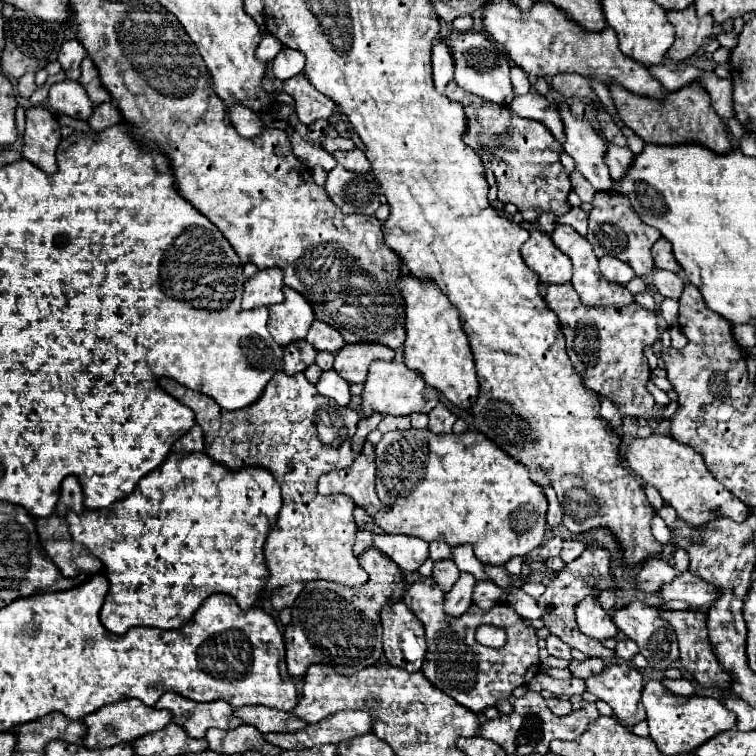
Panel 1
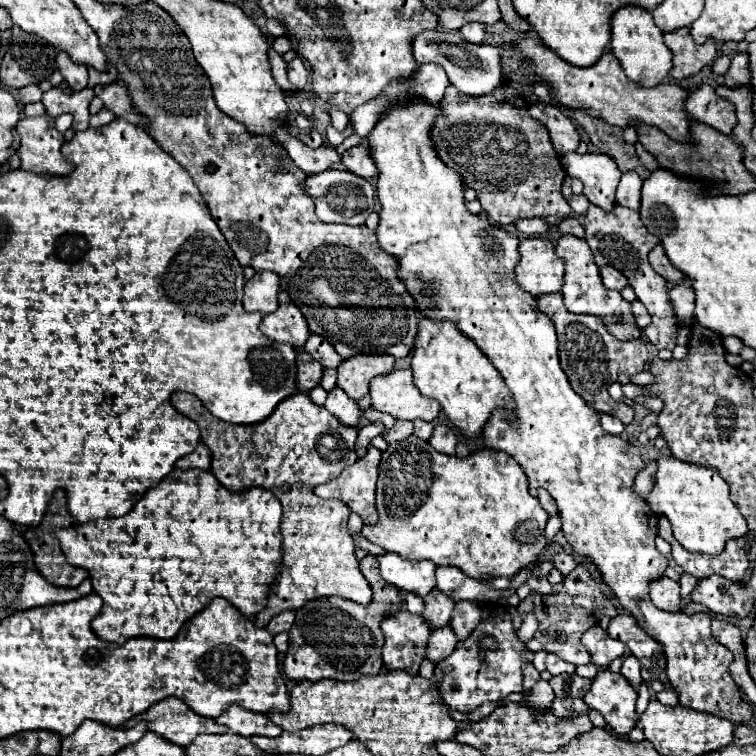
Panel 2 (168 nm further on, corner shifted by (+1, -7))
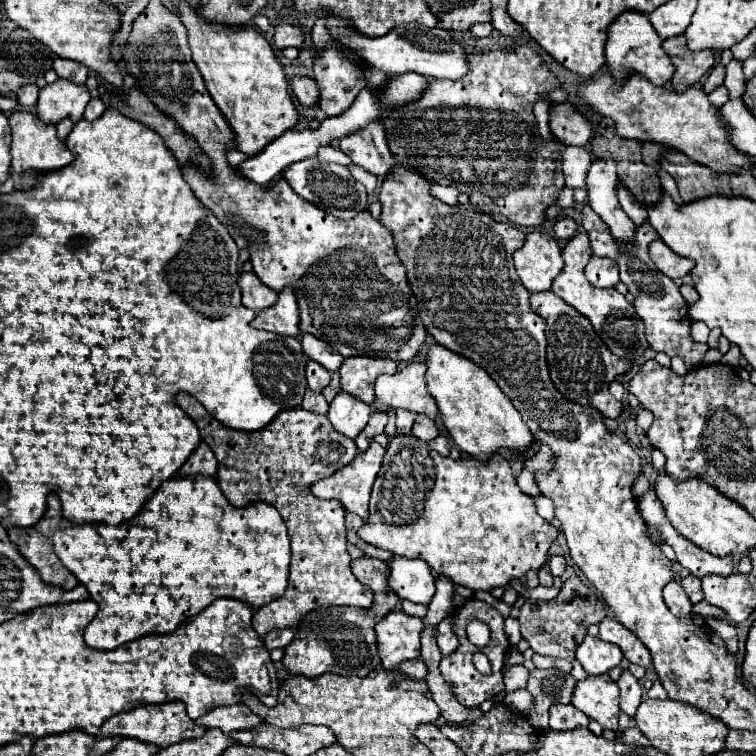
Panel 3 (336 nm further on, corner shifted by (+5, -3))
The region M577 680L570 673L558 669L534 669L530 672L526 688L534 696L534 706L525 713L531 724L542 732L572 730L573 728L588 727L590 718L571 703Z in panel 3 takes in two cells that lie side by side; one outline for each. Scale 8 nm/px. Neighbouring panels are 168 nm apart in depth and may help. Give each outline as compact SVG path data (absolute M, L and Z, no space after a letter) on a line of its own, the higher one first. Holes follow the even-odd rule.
M534 669L526 688L534 696L534 706L525 713L531 724L542 732L549 730L549 709L553 704L571 703L577 680L558 669Z
M572 703L553 704L549 709L549 729L554 731L588 727L590 718Z

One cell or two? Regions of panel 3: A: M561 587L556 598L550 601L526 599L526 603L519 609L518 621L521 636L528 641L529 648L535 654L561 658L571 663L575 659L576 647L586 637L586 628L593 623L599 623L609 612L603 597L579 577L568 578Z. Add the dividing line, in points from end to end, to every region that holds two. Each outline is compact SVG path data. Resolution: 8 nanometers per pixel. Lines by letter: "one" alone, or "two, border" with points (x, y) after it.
A: one

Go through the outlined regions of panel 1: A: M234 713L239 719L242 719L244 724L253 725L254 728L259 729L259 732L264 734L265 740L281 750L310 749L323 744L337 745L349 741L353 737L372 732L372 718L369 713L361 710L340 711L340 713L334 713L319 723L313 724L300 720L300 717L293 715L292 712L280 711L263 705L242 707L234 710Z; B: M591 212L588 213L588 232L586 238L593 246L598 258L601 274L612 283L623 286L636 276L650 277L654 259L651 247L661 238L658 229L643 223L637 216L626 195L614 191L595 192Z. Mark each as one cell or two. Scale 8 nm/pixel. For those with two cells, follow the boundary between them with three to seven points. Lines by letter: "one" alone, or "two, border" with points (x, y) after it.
A: two, border (307, 723), (302, 728), (293, 732), (271, 731), (264, 734)
B: two, border (598, 258), (605, 254), (616, 256), (636, 275)

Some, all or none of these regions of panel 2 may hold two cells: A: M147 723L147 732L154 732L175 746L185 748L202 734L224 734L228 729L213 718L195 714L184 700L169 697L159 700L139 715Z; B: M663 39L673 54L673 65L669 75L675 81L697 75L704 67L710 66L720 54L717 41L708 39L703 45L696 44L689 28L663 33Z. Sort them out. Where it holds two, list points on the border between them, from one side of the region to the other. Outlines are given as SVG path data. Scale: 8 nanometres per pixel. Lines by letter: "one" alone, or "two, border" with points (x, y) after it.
A: one
B: one

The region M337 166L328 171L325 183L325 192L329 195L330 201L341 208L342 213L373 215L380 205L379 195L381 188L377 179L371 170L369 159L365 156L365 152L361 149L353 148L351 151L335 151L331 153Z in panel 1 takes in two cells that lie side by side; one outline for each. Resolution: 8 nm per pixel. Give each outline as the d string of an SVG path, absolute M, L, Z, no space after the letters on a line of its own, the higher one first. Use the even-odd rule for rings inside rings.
M353 148L351 151L338 150L331 155L338 165L342 165L348 171L365 174L371 170L369 159L365 156L365 152L359 148Z
M337 164L335 168L328 171L324 186L330 201L334 201L334 204L337 204L338 208L341 208L342 213L373 215L380 205L379 195L381 194L381 188L372 170L365 174L355 173Z

